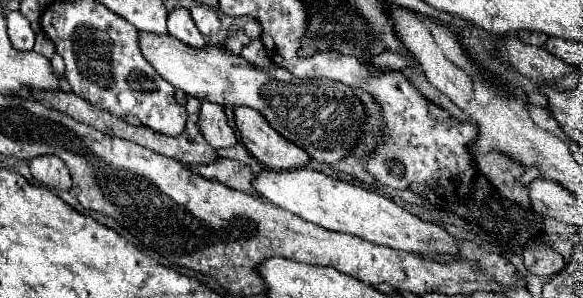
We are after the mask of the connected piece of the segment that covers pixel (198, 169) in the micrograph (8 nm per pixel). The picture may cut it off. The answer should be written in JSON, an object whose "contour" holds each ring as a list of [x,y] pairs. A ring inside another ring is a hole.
{"contour":[[[216,159],[214,163],[208,165],[188,165],[188,171],[192,171],[194,175],[200,175],[204,179],[210,181],[218,181],[224,183],[232,189],[238,191],[246,191],[248,195],[258,195],[254,191],[254,187],[250,185],[254,173],[252,169],[242,163],[242,161],[234,161],[234,159]]]}

